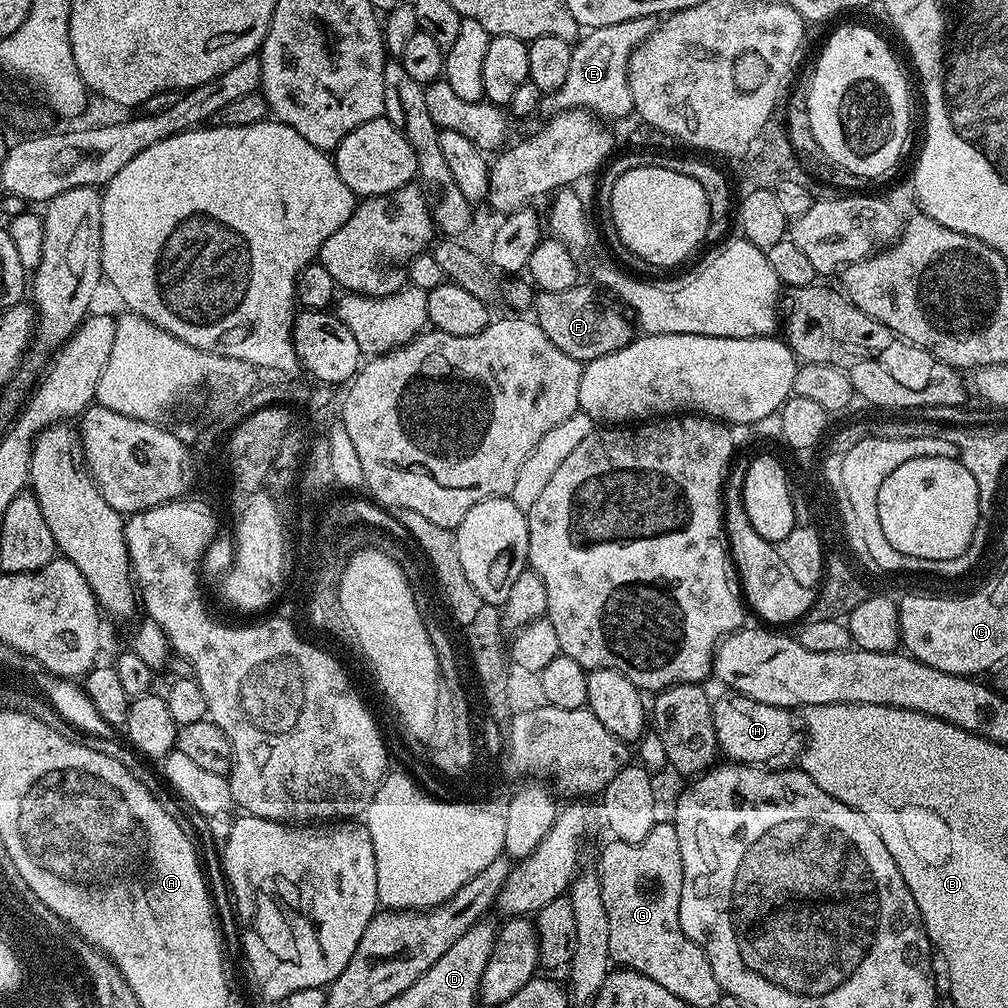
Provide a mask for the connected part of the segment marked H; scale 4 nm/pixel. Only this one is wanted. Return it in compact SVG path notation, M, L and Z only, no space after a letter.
M729 691L728 696L716 696L712 705L714 730L718 738L718 752L725 761L749 766L764 766L772 760L792 738L793 713L787 708L770 706L749 696Z

